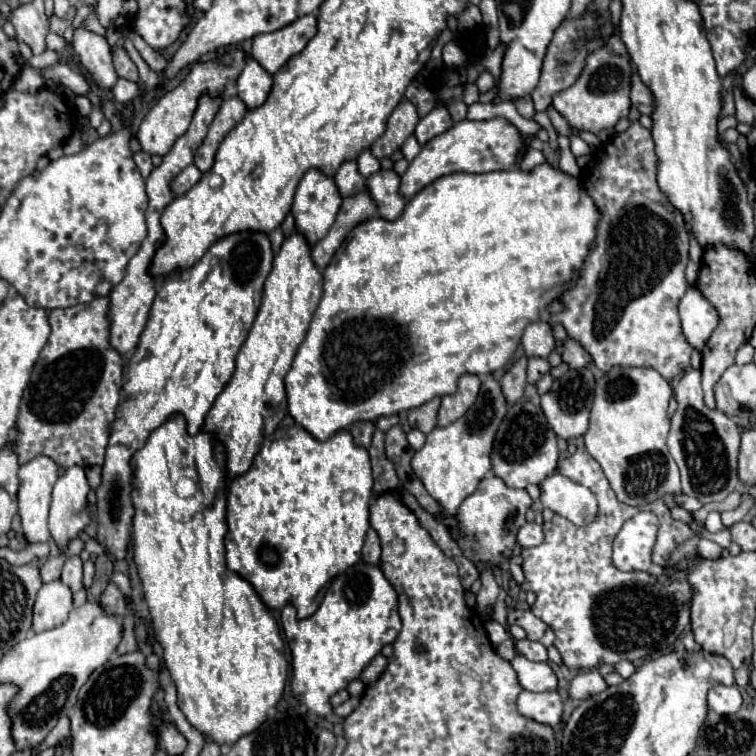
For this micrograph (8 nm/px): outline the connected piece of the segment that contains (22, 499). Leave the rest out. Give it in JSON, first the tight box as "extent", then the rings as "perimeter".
{"extent":[18,456,58,544],"perimeter":[[[38,456],[20,466],[18,480],[18,514],[22,518],[24,538],[28,544],[48,542],[48,508],[54,482],[58,480],[58,466],[50,458]]]}

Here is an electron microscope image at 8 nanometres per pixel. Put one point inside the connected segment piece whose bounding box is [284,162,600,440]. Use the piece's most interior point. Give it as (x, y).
(450, 286)

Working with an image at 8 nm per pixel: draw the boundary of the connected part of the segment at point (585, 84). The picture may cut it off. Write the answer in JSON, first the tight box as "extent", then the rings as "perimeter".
{"extent":[552,36,632,134],"perimeter":[[[612,36],[606,46],[588,54],[584,70],[578,76],[578,80],[564,92],[558,92],[552,98],[552,106],[576,130],[598,134],[604,128],[614,128],[616,122],[620,118],[626,118],[630,110],[630,74],[632,62],[628,58],[626,46],[618,36]]]}

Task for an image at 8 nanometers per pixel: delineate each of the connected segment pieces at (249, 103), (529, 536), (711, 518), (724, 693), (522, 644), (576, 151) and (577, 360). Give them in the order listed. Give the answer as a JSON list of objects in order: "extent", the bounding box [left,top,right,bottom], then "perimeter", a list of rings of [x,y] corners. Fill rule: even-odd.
[{"extent":[236,58,272,110],"perimeter":[[[246,58],[244,70],[238,76],[236,86],[238,86],[238,98],[246,104],[248,110],[252,110],[262,106],[264,100],[268,98],[272,88],[272,76],[254,58]]]},{"extent":[518,522,544,548],"perimeter":[[[526,522],[520,532],[518,532],[518,544],[522,548],[528,548],[528,546],[538,546],[544,542],[544,534],[542,534],[542,526],[536,524],[536,522]]]},{"extent":[704,512,728,532],"perimeter":[[[710,512],[708,518],[706,518],[706,522],[704,522],[704,526],[706,526],[710,532],[722,532],[728,529],[724,524],[722,524],[718,512]]]},{"extent":[708,684,742,716],"perimeter":[[[716,684],[708,690],[708,706],[722,716],[734,714],[742,706],[742,694],[740,694],[738,686]]]},{"extent":[516,640,548,662],"perimeter":[[[520,640],[520,642],[516,642],[516,652],[522,654],[524,658],[528,658],[528,660],[540,660],[540,662],[546,662],[548,660],[546,648],[540,642]]]},{"extent":[570,136,592,156],"perimeter":[[[570,136],[570,140],[572,140],[572,154],[574,156],[586,156],[592,152],[590,146],[580,136]]]},{"extent":[562,338,592,368],"perimeter":[[[566,338],[564,352],[562,352],[562,360],[570,368],[586,368],[592,362],[592,356],[588,356],[588,352],[578,342],[574,342],[572,338]]]}]

